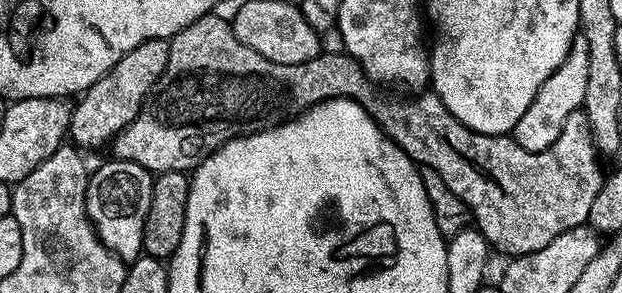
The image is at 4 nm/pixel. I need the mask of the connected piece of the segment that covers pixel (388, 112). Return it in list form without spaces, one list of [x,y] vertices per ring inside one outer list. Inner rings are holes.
[[[215,16],[200,17],[195,23],[191,23],[191,27],[187,27],[183,31],[179,31],[169,41],[169,58],[167,59],[167,67],[163,71],[163,75],[155,84],[153,90],[145,96],[145,103],[142,105],[139,115],[135,115],[135,119],[128,127],[124,129],[118,137],[114,137],[111,142],[112,156],[118,161],[134,161],[139,163],[144,169],[150,173],[158,175],[167,172],[192,171],[201,164],[203,155],[208,155],[214,149],[218,149],[221,145],[225,145],[229,141],[235,140],[236,137],[244,137],[250,133],[257,133],[260,129],[272,129],[273,126],[282,124],[294,117],[300,117],[306,109],[313,105],[318,105],[321,101],[329,101],[332,97],[350,97],[352,101],[359,102],[365,110],[376,117],[381,130],[387,134],[391,140],[397,142],[399,148],[403,150],[408,157],[413,160],[418,166],[430,165],[435,171],[439,171],[439,175],[443,178],[443,183],[447,183],[447,187],[456,197],[460,197],[461,201],[469,208],[472,220],[475,222],[475,227],[484,235],[486,241],[494,250],[497,249],[501,253],[506,253],[506,258],[522,257],[528,253],[539,251],[543,247],[547,247],[547,243],[551,243],[551,239],[555,239],[559,235],[563,235],[572,229],[582,228],[588,219],[588,211],[591,209],[591,203],[595,200],[595,195],[600,191],[603,182],[603,172],[601,173],[602,162],[599,160],[599,154],[595,146],[593,146],[593,136],[589,130],[587,123],[587,115],[584,111],[578,111],[567,115],[567,123],[563,123],[563,131],[559,135],[559,139],[555,139],[553,146],[547,151],[539,151],[538,153],[529,153],[523,147],[519,147],[519,143],[513,140],[512,136],[502,135],[492,137],[486,133],[476,133],[471,131],[463,123],[459,123],[459,119],[455,119],[455,115],[451,115],[451,111],[447,111],[447,107],[437,98],[436,93],[432,91],[422,92],[414,101],[381,101],[381,93],[376,84],[370,81],[361,71],[361,65],[355,58],[350,57],[344,51],[338,53],[322,52],[320,57],[311,59],[307,63],[299,63],[298,65],[280,65],[279,63],[271,63],[271,59],[263,59],[263,55],[259,55],[259,51],[251,51],[251,47],[247,47],[243,43],[239,43],[239,39],[235,39],[235,31],[232,24]]]

